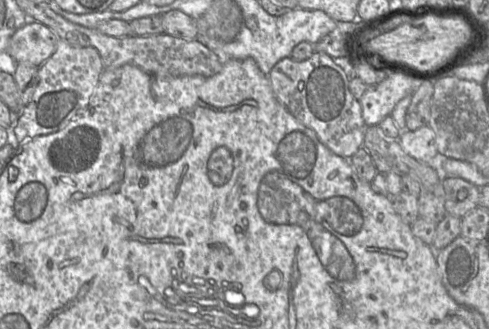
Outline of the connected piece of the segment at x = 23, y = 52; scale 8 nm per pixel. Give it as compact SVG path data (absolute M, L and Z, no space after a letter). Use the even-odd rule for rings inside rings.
M38 21L26 22L11 36L5 51L17 63L41 66L54 53L57 35Z

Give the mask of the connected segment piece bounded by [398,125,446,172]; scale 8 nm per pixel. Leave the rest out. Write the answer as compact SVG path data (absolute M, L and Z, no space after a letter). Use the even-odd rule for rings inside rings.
M429 125L417 130L402 130L398 141L403 150L413 158L442 172L442 155L437 151L435 134Z

